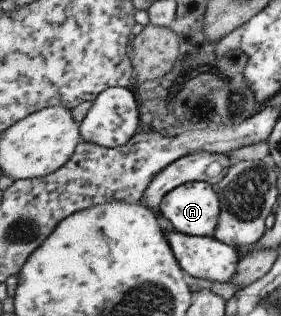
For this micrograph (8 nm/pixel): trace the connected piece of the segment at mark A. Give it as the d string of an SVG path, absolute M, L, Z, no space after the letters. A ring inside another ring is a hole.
M191 181L165 195L159 212L172 224L173 229L188 235L214 236L218 228L222 210L219 195L215 187L207 181Z

